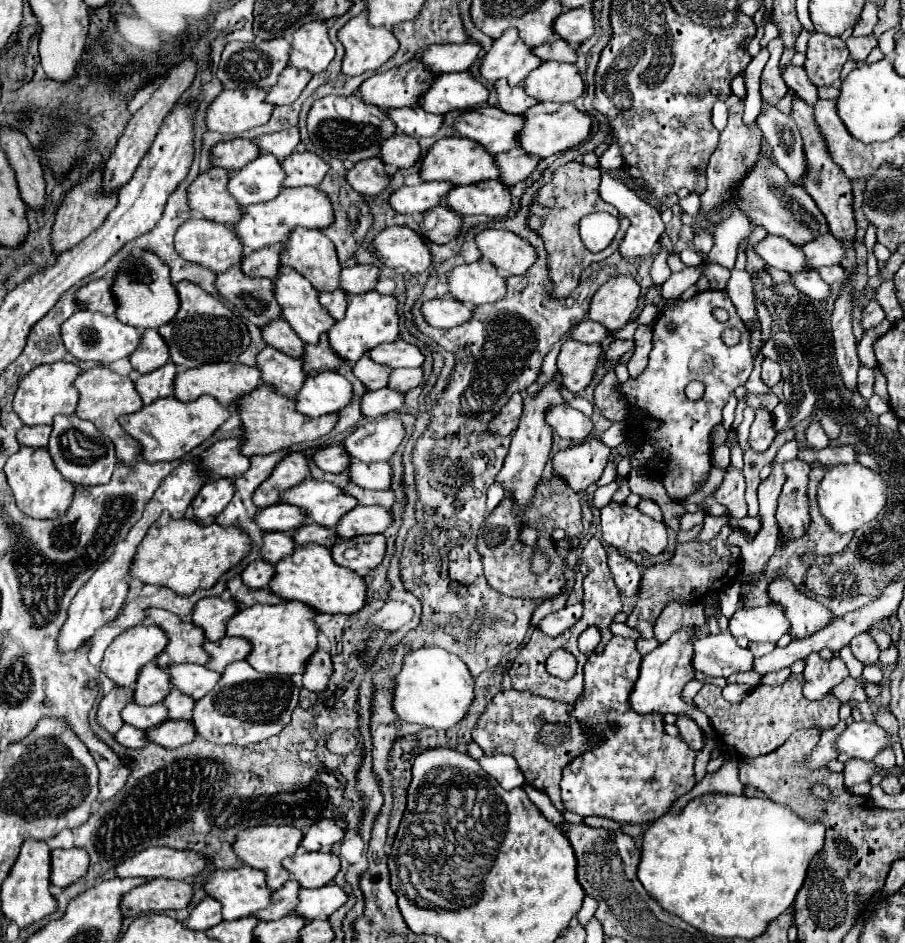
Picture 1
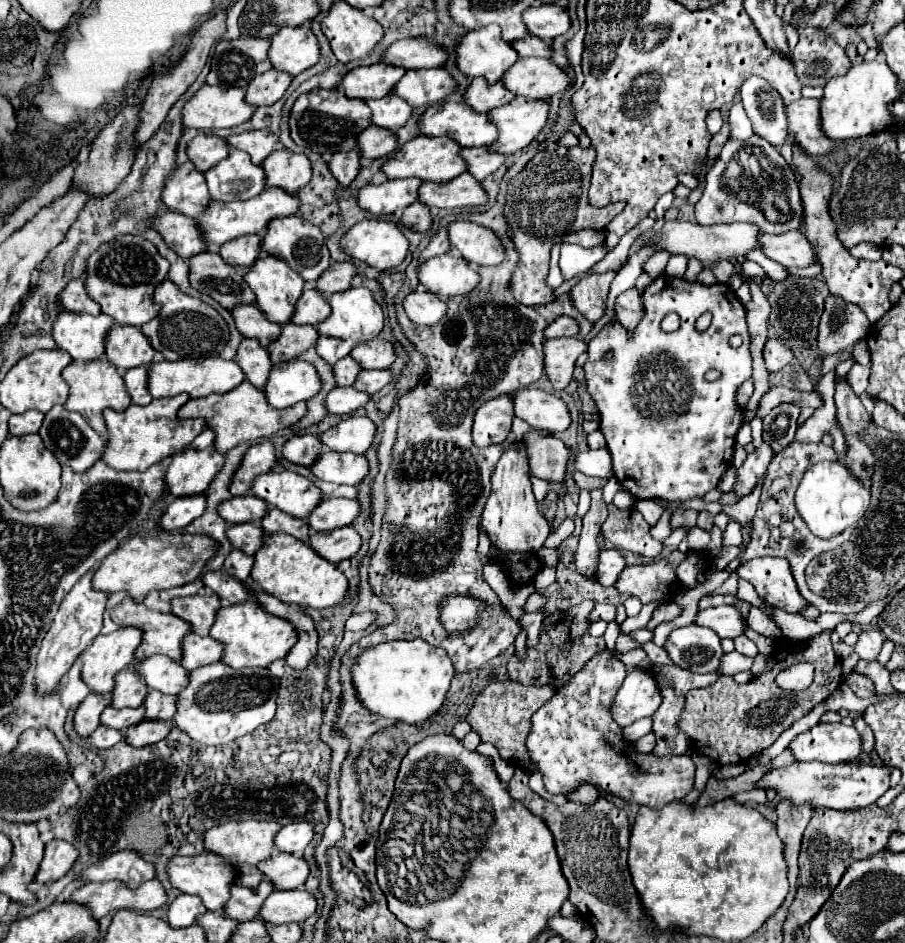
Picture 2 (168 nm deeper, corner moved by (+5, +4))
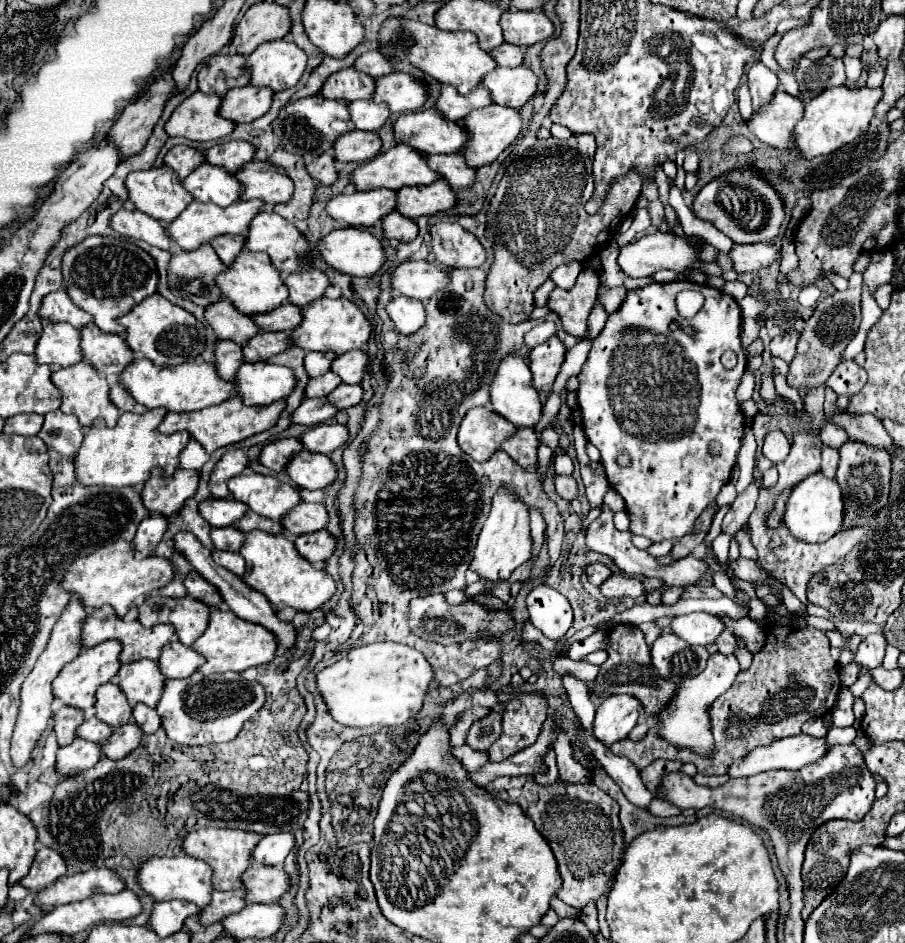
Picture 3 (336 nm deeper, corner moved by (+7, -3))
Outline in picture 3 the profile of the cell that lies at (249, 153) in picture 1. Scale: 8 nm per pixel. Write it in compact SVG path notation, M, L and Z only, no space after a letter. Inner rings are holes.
M174 146L166 156L164 156L166 166L170 166L180 180L184 180L190 172L194 172L194 168L198 168L200 164L204 164L204 154L198 152L196 148L190 146Z

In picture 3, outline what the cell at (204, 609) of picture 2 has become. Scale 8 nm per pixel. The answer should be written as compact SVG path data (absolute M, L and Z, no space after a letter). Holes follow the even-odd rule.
M148 594L138 606L138 622L152 628L160 622L168 622L176 628L176 634L184 646L190 646L208 624L208 606L190 596L186 598L166 598L158 594Z

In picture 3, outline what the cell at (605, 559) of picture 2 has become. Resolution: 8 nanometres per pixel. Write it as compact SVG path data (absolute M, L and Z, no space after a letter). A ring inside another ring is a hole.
M588 564L588 566L586 566L586 576L588 576L590 584L602 586L602 582L604 582L608 576L612 576L612 572L610 572L610 568L608 568L606 564Z

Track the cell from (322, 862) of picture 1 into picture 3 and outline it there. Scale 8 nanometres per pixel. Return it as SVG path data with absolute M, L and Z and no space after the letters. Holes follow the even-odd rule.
M252 862L244 876L240 876L246 902L276 902L288 888L290 880L282 868L272 868Z

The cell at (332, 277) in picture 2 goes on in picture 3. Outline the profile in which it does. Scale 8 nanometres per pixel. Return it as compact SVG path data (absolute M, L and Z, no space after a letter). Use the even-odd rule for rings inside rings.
M300 270L300 272L288 274L284 278L284 284L288 286L288 292L290 292L288 302L304 308L312 300L322 298L328 286L328 278L320 270Z

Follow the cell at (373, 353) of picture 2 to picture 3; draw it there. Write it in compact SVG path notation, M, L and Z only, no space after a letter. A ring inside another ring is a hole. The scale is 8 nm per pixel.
M352 350L336 356L330 370L336 372L336 376L340 376L344 384L358 384L362 380L366 364L368 364L368 354L362 350Z

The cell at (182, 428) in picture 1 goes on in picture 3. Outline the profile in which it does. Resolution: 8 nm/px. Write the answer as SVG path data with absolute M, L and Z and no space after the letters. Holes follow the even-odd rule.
M156 408L156 410L148 410L146 414L134 414L134 412L126 412L118 418L118 424L114 428L108 428L104 424L104 420L94 420L92 426L84 432L84 440L72 460L74 464L74 472L76 472L76 480L84 486L112 486L112 488L122 488L122 486L140 486L150 478L150 470L152 468L162 468L164 476L172 476L172 472L178 466L178 456L184 450L184 446L190 440L188 432L176 432L176 434L160 434L156 428L162 422L166 410L164 408Z

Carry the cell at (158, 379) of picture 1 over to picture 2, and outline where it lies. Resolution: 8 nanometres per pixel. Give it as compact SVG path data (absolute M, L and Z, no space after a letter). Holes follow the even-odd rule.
M150 365L134 367L124 375L124 383L134 405L148 405L152 401L150 391L146 389L146 369L150 369Z

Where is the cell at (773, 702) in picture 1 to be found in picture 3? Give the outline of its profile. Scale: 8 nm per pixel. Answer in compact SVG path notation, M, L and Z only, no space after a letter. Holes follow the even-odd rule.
M780 624L766 626L766 644L754 652L754 660L748 670L740 672L730 686L728 692L720 694L720 698L710 708L712 718L712 734L716 738L716 750L712 756L702 758L690 750L680 750L656 736L658 728L652 726L646 736L638 742L620 740L610 750L628 756L638 770L644 770L654 760L678 760L690 762L698 768L700 774L726 774L728 766L734 760L744 758L756 746L766 746L774 740L800 734L800 726L810 718L824 718L828 714L840 692L838 664L830 656L830 642L824 632L808 626L808 628L790 628Z

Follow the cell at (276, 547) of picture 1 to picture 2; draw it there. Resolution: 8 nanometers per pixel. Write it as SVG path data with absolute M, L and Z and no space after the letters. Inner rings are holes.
M242 523L242 525L232 525L226 531L228 539L232 541L232 545L240 551L244 551L246 555L256 555L258 549L262 549L266 533L262 527L254 525L254 523Z

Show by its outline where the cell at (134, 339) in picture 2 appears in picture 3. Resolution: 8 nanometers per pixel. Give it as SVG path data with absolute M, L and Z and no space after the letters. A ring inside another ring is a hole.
M86 324L82 330L82 356L104 376L118 376L132 360L124 338L118 334L106 334L96 328L96 324Z

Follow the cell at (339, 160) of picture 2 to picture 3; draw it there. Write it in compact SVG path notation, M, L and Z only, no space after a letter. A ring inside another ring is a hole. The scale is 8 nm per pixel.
M330 154L316 156L310 164L306 164L306 172L320 184L332 184L336 182L336 168L334 158Z

